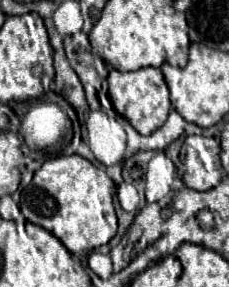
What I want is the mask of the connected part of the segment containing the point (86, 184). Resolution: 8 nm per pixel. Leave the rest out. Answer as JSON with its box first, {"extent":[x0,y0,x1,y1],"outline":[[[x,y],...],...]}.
{"extent":[20,156,118,254],"outline":[[[58,156],[46,160],[40,170],[36,170],[30,186],[24,190],[24,200],[20,202],[20,212],[32,224],[38,224],[52,232],[72,254],[86,254],[94,248],[108,244],[117,233],[118,220],[113,204],[115,193],[114,182],[106,176],[104,170],[96,168],[82,156]]]}

